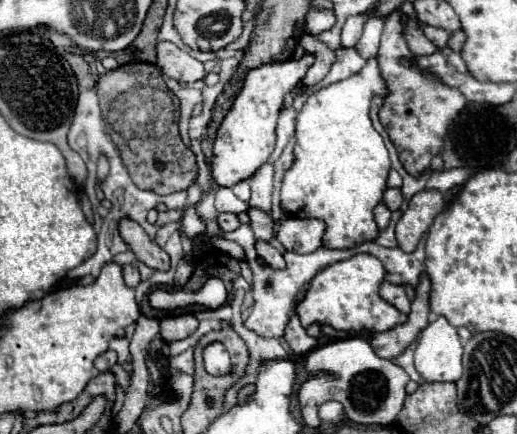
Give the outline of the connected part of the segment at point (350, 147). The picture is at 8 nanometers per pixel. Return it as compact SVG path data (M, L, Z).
M368 58L358 76L314 92L296 116L296 160L282 180L282 208L286 216L322 218L328 224L324 234L328 248L352 248L378 236L372 212L386 190L390 156L368 112L372 98L386 94L378 60Z

